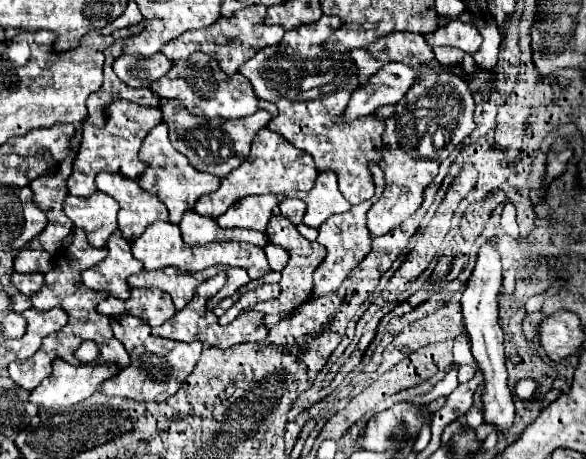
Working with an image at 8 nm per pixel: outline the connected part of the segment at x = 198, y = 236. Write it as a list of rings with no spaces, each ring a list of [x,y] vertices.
[[[186,211],[180,221],[182,237],[186,243],[210,243],[210,241],[238,241],[238,243],[252,243],[266,247],[268,235],[260,231],[248,231],[248,229],[222,229],[216,225],[216,219],[202,217],[196,211]]]

